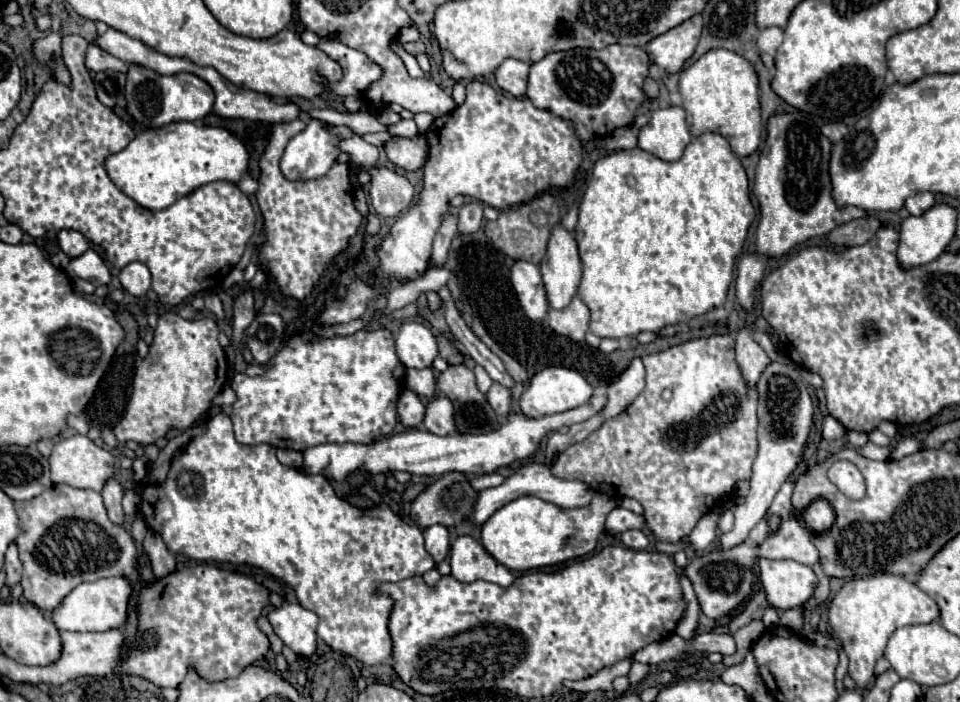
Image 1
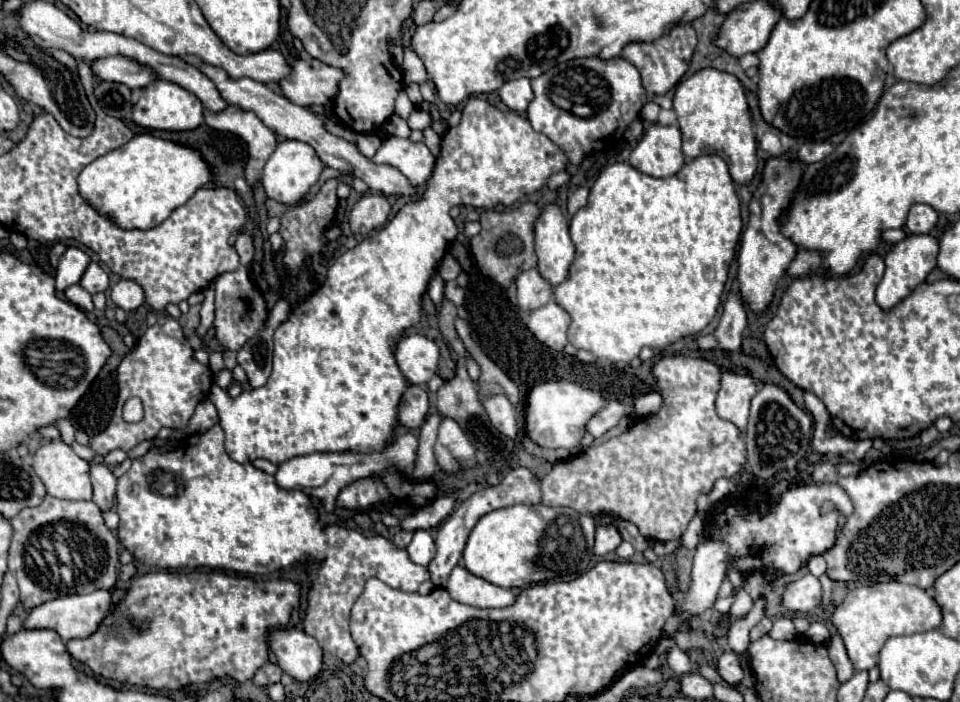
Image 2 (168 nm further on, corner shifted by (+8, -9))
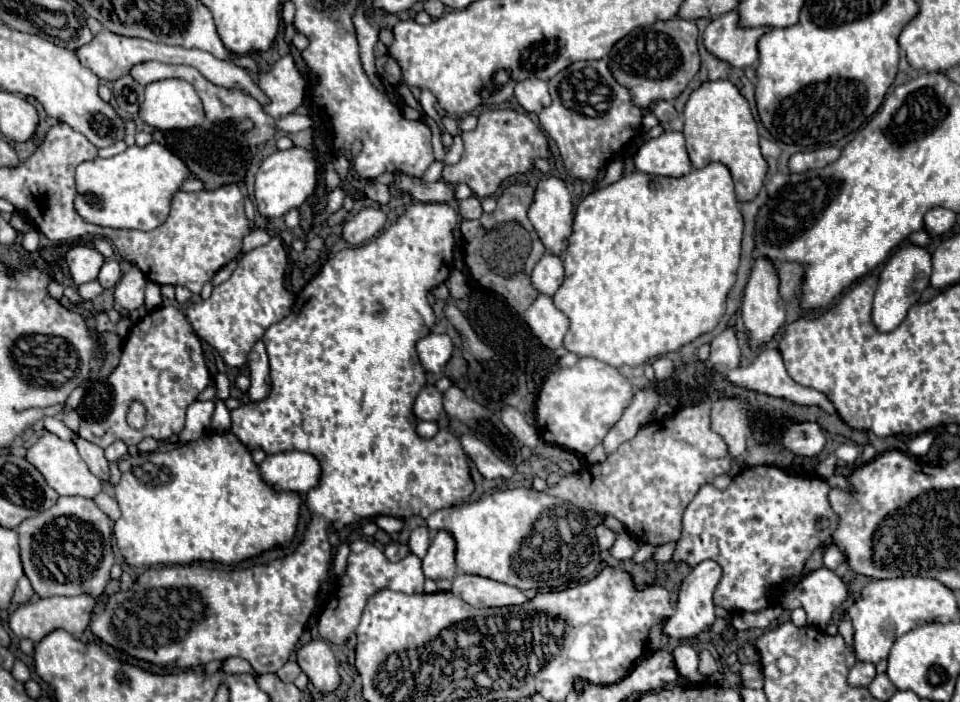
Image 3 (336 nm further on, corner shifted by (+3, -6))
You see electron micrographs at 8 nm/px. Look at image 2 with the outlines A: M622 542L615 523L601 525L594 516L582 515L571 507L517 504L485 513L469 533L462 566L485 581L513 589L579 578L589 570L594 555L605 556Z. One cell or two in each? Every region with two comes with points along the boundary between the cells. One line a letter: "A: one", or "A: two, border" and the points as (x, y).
A: two, border (597, 522), (593, 536), (594, 554)

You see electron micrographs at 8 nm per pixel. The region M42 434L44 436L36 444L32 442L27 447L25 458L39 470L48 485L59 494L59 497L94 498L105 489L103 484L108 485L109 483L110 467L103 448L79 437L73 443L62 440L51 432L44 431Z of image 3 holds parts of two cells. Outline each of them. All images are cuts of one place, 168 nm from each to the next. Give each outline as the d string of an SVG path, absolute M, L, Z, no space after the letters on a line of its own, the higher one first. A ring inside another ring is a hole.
M44 431L42 434L44 436L36 444L32 442L27 447L25 458L39 470L48 485L59 494L59 497L82 496L94 498L100 494L100 491L105 489L102 481L87 468L86 462L80 457L78 449L73 442L62 440L51 432Z
M77 437L77 440L73 444L78 449L82 460L86 462L90 472L94 476L97 476L102 481L102 484L108 485L110 480L110 467L108 460L106 460L104 449L79 437Z

